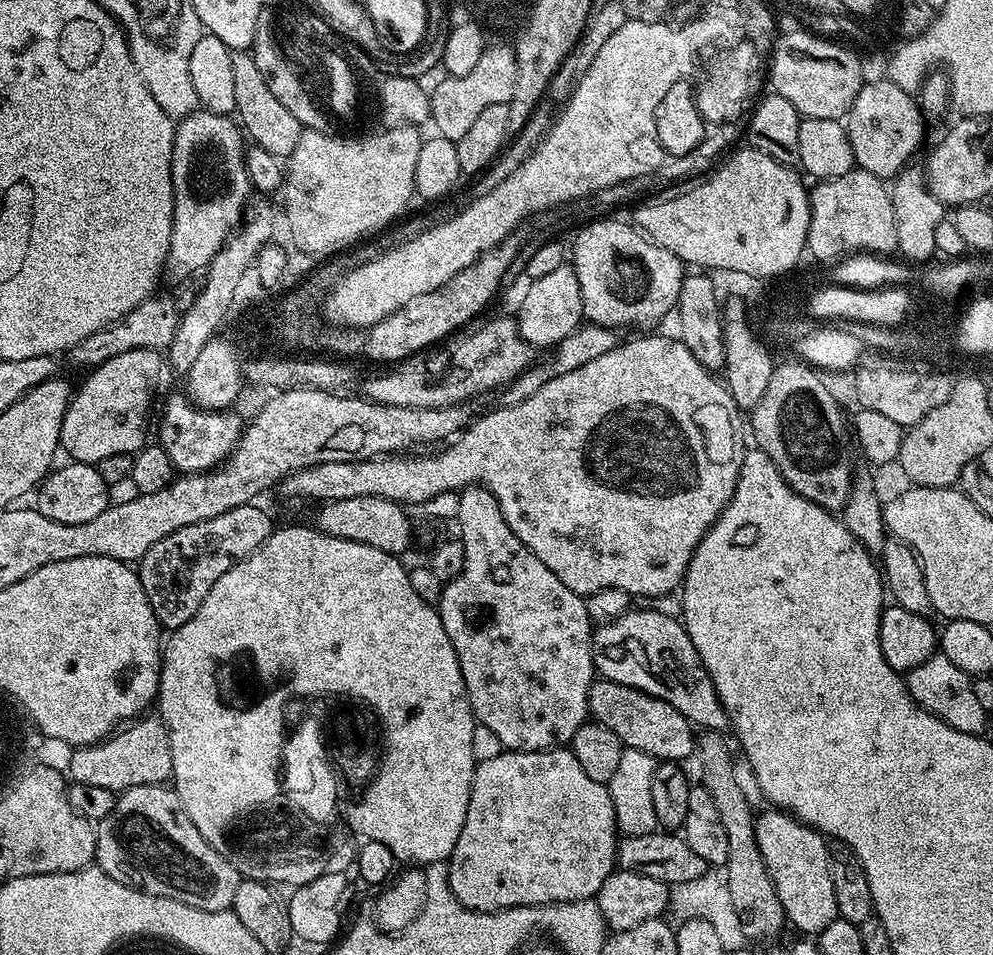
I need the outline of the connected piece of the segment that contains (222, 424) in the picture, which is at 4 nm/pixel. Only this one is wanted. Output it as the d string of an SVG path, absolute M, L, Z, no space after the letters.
M187 395L172 396L164 404L164 413L160 416L160 436L158 442L170 454L170 462L177 473L187 474L189 472L208 472L211 468L217 468L224 463L240 440L240 435L246 428L245 421L240 421L232 410L209 410L198 408Z

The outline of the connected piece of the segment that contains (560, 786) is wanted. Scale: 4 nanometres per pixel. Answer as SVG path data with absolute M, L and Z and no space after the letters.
M571 747L541 752L506 750L498 758L481 760L476 765L466 822L462 834L458 834L458 846L446 861L450 890L462 906L475 912L591 900L617 867L617 843L616 811L608 786L594 782L582 771Z

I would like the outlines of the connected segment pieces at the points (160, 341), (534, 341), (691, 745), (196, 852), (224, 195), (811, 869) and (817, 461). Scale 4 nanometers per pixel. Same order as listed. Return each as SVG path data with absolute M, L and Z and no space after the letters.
M153 294L138 306L134 306L134 310L127 312L121 320L115 320L102 330L94 330L94 334L82 338L82 342L68 349L67 359L72 359L80 368L93 370L102 366L104 362L110 361L110 358L125 354L126 351L135 348L166 350L172 345L172 339L180 326L181 315L181 309L173 297L171 300L168 296Z
M564 263L558 266L558 270L553 270L551 274L545 274L542 278L531 281L526 290L526 298L522 298L522 306L518 310L518 323L520 326L520 336L527 344L532 345L533 349L551 349L576 331L585 319L584 307L582 306L582 290L578 286L578 274L571 263Z
M593 679L588 695L588 714L595 723L614 730L625 748L642 750L657 762L684 762L697 751L697 733L689 722L670 702L662 702L642 690L622 686L613 680Z
M163 784L150 786L134 786L130 790L119 793L114 810L106 814L95 825L96 858L95 867L102 869L114 882L122 882L122 886L133 888L135 892L145 892L151 896L174 898L174 902L186 902L186 906L194 906L207 912L229 911L234 902L234 894L238 894L241 874L214 850L198 834L198 826L190 822L178 794L171 787Z
M197 110L176 124L174 146L172 147L174 210L172 211L170 250L166 265L169 273L172 271L176 276L188 276L191 272L198 271L197 273L199 273L201 270L207 269L214 254L218 254L218 250L222 250L224 243L240 227L250 204L248 195L253 195L254 192L244 161L245 151L245 133L232 116Z
M783 810L768 811L772 812L760 812L755 817L758 849L781 900L787 923L793 924L800 934L819 934L838 918L834 882L830 882L828 869L829 841L823 832L817 832Z
M793 358L789 364L777 363L772 370L770 386L766 386L766 394L762 394L762 402L751 409L752 436L761 453L767 456L784 479L802 498L814 502L829 510L843 509L848 495L852 493L854 471L848 465L848 444L850 448L850 428L844 425L844 412L838 401L832 397L830 389L815 367Z

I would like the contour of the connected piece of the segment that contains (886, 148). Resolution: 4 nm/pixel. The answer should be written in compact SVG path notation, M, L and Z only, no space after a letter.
M881 78L873 84L861 84L860 92L852 103L852 111L846 117L850 146L856 159L855 167L885 182L891 181L901 168L909 167L911 160L908 159L919 150L924 140L924 120L926 116L917 97L891 80Z

